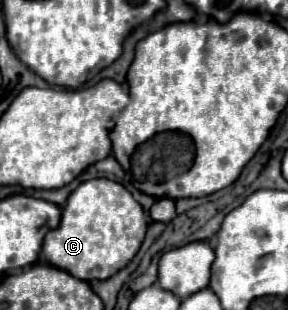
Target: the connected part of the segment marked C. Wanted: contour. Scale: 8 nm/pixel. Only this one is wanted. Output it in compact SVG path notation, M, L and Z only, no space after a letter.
M83 181L61 207L61 223L45 235L45 261L77 279L107 279L123 269L139 251L149 219L133 195L117 181Z

